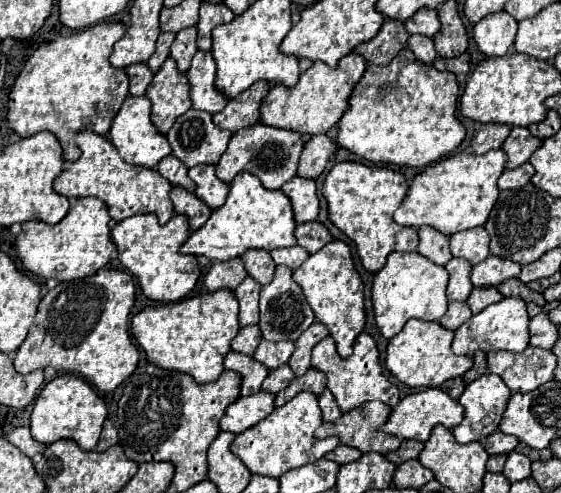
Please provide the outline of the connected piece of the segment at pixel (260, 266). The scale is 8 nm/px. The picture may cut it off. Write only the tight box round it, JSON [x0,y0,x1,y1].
[242,249,276,285]

